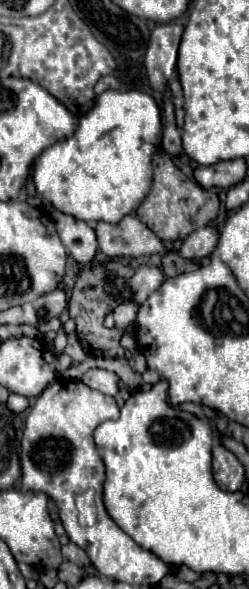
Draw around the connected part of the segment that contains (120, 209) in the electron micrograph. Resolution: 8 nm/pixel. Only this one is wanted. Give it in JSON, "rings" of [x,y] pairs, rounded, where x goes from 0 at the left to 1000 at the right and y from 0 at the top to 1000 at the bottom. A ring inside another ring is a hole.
{"rings":[[[426,153],[418,160],[402,160],[402,163],[386,166],[386,180],[378,180],[345,197],[321,200],[321,214],[313,214],[313,221],[297,224],[289,234],[265,234],[265,238],[241,238],[241,241],[209,244],[201,251],[185,251],[185,255],[145,268],[137,275],[137,295],[129,295],[129,299],[137,299],[137,312],[145,323],[153,323],[153,329],[169,329],[225,357],[241,357],[241,360],[257,360],[257,363],[281,363],[281,367],[305,367],[305,370],[321,370],[321,374],[345,377],[482,377],[506,363],[530,363],[530,360],[546,357],[546,350],[586,336],[586,329],[594,329],[594,323],[602,323],[610,312],[610,265],[635,256],[627,253],[639,253],[647,248],[643,226],[651,224],[651,217],[647,185],[618,165],[562,153],[522,153],[514,156]]]}

